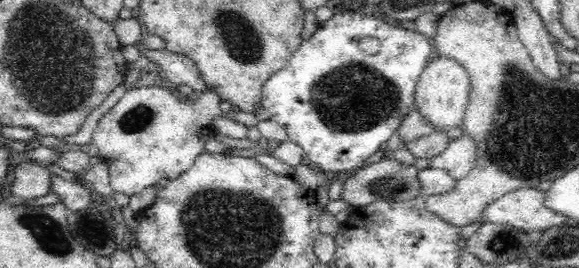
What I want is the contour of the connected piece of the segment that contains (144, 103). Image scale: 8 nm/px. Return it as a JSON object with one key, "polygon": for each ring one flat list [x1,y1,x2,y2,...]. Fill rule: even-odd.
{"polygon":[[161,86,130,87,115,105,101,115,92,133,92,143,97,146,101,161,110,173,110,186,114,192,131,196,135,193,154,187,160,179,175,179,177,175,187,171,195,161,195,157,203,152,203,146,215,135,212,121,222,115,219,102,222,99,215,92,202,92,197,101,180,101,174,93]]}

